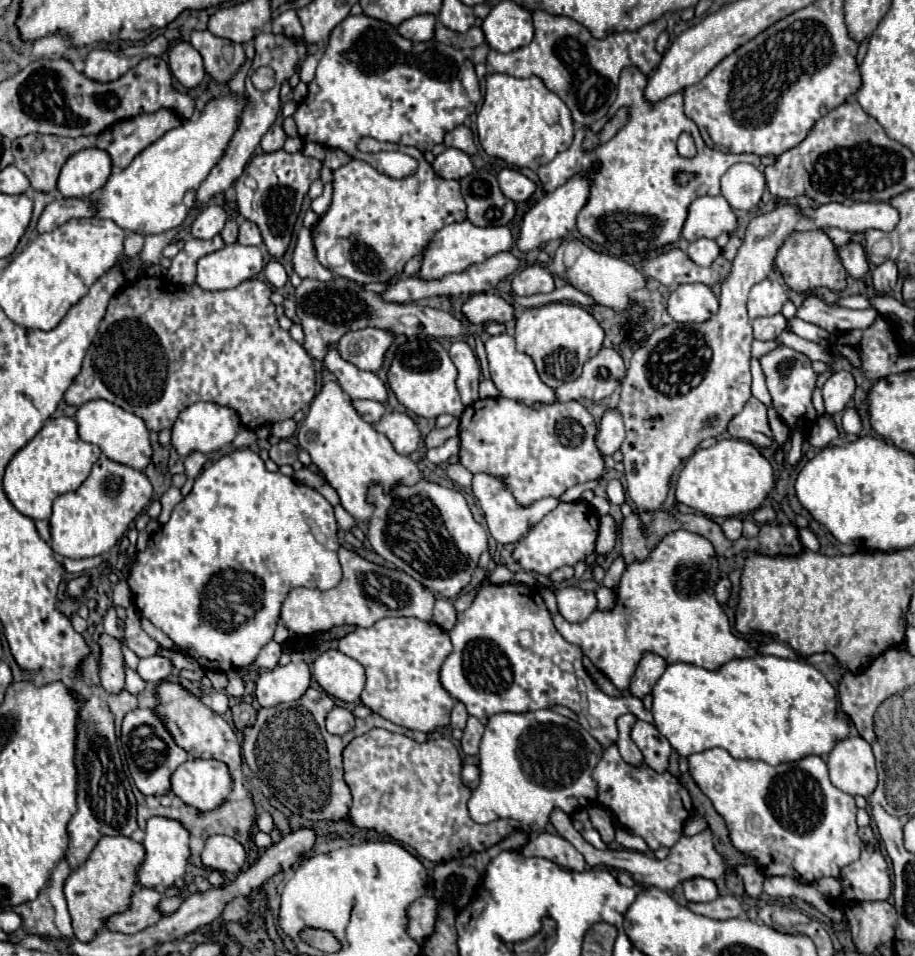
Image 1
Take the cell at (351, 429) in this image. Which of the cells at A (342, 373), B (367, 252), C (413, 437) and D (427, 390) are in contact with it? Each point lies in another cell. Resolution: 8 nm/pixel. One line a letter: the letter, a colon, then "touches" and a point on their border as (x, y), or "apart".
A: touches (344, 390)
B: apart
C: touches (390, 442)
D: apart

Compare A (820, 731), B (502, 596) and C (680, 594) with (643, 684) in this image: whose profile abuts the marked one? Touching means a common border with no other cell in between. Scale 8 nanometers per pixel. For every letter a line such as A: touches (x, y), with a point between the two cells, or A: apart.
A: touches (658, 679)
B: touches (636, 697)
C: touches (640, 660)

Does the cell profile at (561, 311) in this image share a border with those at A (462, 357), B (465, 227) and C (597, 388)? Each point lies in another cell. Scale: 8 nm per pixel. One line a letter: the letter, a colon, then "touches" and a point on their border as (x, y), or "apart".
A: apart
B: apart
C: touches (581, 369)

